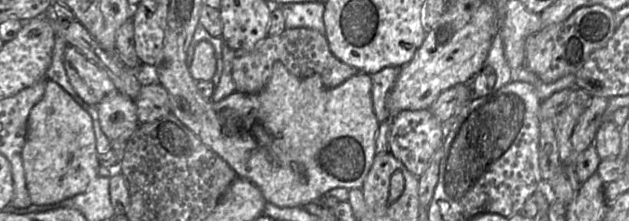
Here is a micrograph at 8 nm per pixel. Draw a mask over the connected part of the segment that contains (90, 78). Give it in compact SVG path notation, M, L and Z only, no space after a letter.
M67 45L63 62L71 85L86 103L98 105L103 98L116 91L107 73L75 47Z

